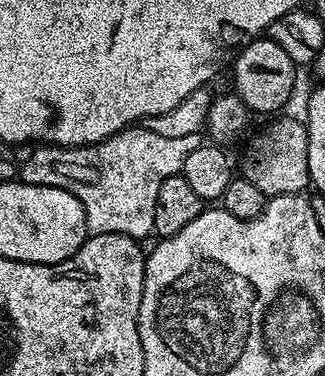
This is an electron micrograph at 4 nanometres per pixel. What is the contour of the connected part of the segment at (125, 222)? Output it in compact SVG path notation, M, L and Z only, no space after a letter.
M128 126L107 140L86 144L80 148L62 148L59 144L32 147L32 152L24 158L17 176L27 184L59 187L73 194L84 208L83 221L87 223L90 235L125 234L134 240L142 241L143 236L150 237L155 231L155 207L157 194L161 191L161 182L165 182L165 178L170 176L180 175L185 166L185 158L189 158L189 154L193 154L193 150L197 150L197 146L204 142L204 137L197 133L183 138L165 138L164 135L155 134L153 130L144 126Z

